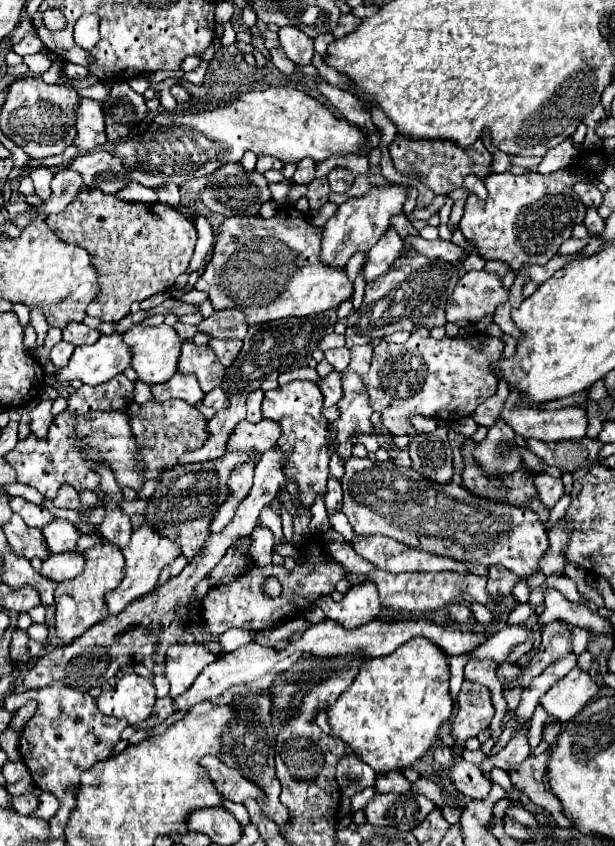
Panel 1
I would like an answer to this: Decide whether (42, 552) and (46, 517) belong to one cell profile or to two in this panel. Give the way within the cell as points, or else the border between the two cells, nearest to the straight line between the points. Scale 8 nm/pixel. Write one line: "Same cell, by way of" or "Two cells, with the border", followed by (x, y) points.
Two cells, with the border (13, 513), (19, 514), (28, 526), (31, 526), (32, 528), (42, 529)

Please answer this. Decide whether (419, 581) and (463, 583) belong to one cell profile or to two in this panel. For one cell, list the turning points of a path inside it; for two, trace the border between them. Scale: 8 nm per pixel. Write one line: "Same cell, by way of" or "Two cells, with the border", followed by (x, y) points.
Same cell, by way of (440, 588)

